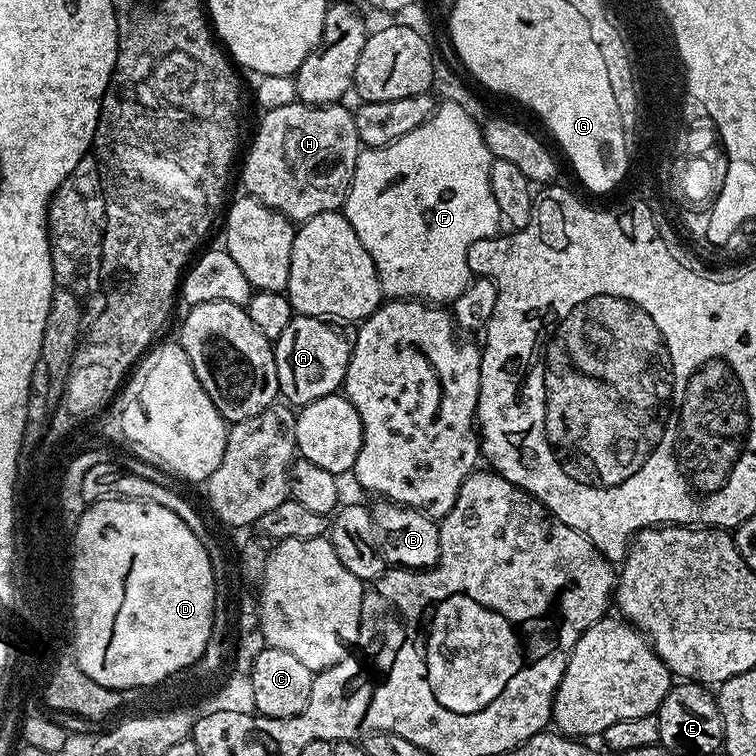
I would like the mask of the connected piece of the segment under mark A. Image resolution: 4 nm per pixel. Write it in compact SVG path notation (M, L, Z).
M296 314L293 315L290 326L286 326L286 330L282 330L280 337L274 341L280 396L289 405L303 406L323 396L330 396L341 391L352 353L352 340L349 337L344 337L335 327L339 328L335 323L319 316Z

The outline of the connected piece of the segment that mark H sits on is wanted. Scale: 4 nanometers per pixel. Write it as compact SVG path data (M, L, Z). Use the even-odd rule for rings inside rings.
M295 102L292 104L280 106L277 109L270 109L263 113L260 125L256 128L256 141L252 144L252 149L248 152L248 157L244 160L244 188L243 191L247 195L253 196L255 200L261 200L266 206L270 206L274 211L281 212L287 220L293 222L303 222L314 218L318 214L326 214L327 212L335 212L343 209L344 200L348 196L348 191L352 185L354 178L354 170L356 169L356 160L360 157L362 145L358 138L358 126L356 125L356 117L353 109L344 108L343 103L329 104L327 106L317 106L315 104L302 104Z

